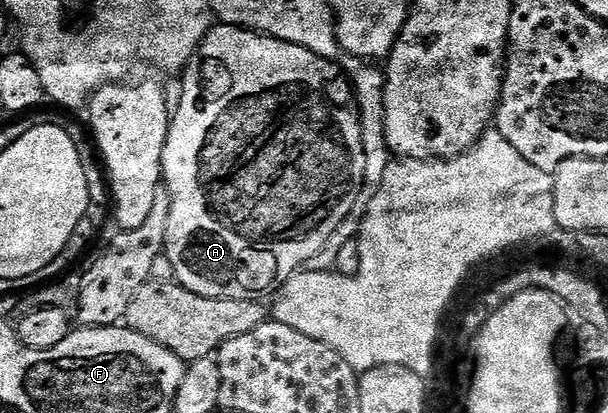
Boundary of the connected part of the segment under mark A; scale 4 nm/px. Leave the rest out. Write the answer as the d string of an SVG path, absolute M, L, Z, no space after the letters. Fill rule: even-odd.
M217 24L209 29L208 34L204 37L204 42L196 49L195 55L188 60L188 66L182 71L184 82L180 85L180 102L175 102L174 112L170 117L168 126L168 138L166 147L162 155L164 171L162 174L163 188L167 189L170 195L170 223L166 223L166 243L164 244L163 254L168 257L171 265L171 276L182 286L194 295L202 295L210 299L234 299L235 301L260 301L263 293L276 291L286 283L291 276L299 274L308 264L308 260L317 253L319 249L324 248L326 239L334 235L334 227L350 215L354 203L360 194L360 188L364 186L364 172L366 171L366 151L362 151L362 127L360 126L360 111L356 108L356 94L352 92L352 82L348 80L343 69L340 68L336 61L327 61L322 55L314 55L306 47L298 47L294 43L279 41L273 37L265 37L263 33L253 33L251 29L239 29L237 25Z

